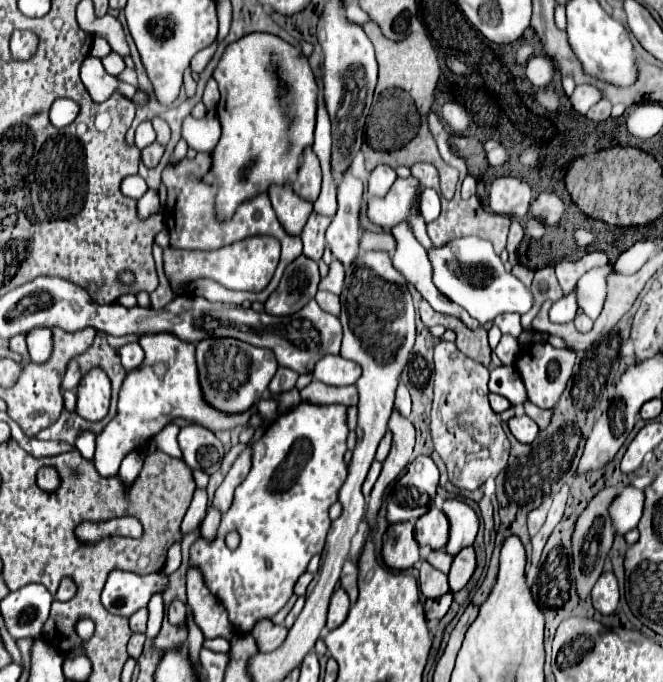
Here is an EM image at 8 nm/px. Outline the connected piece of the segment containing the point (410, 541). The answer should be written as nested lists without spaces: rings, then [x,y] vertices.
[[[394,523],[388,527],[382,557],[392,569],[408,569],[420,561],[412,523]]]

